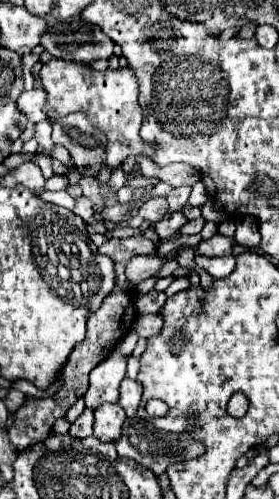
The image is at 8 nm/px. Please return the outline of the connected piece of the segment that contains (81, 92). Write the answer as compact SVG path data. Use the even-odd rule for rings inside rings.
M51 58L49 62L43 64L39 74L41 74L43 88L47 92L47 104L43 108L47 118L51 122L55 122L61 116L67 116L71 112L85 112L89 116L89 122L97 130L105 132L105 136L107 136L105 164L109 168L115 170L117 166L123 166L127 162L127 158L131 158L131 156L151 158L155 154L157 146L151 142L145 142L139 136L143 112L137 102L137 96L139 96L137 78L129 66L117 68L117 70L107 68L105 72L95 72L83 64L65 62L61 58Z

